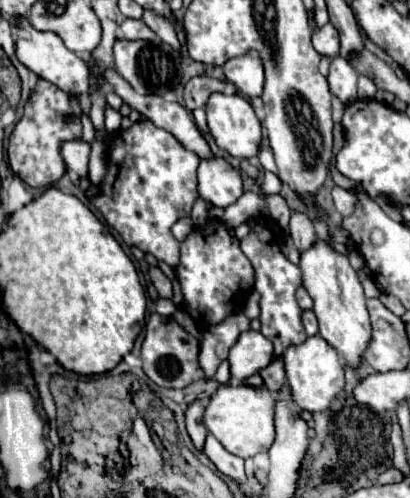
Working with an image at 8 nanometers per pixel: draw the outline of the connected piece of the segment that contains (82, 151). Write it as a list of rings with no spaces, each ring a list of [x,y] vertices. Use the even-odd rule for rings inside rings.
[[[75,139],[75,141],[65,141],[61,145],[61,153],[67,165],[67,173],[73,181],[77,181],[79,177],[87,175],[87,163],[89,163],[89,143],[83,139]]]

